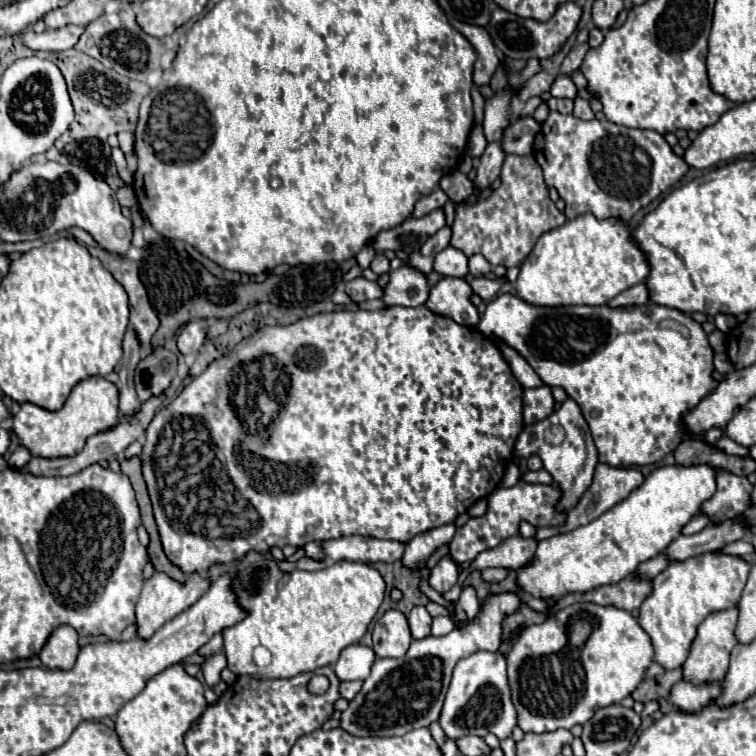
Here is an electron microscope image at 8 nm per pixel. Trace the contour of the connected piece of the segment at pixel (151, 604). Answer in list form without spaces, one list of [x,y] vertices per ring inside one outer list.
[[[153,573],[149,581],[145,581],[141,597],[137,601],[137,611],[135,611],[135,627],[137,627],[137,637],[147,641],[151,635],[163,627],[167,621],[177,617],[179,613],[187,611],[205,591],[209,589],[209,581],[203,575],[189,575],[185,577],[185,585],[169,579],[165,573]]]

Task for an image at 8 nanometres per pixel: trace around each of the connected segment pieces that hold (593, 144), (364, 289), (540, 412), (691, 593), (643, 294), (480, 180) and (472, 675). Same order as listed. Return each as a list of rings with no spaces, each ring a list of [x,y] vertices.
[[[551,111],[547,121],[541,125],[541,131],[535,137],[533,157],[543,169],[545,185],[555,187],[559,197],[565,201],[567,219],[575,219],[581,213],[593,213],[597,219],[621,217],[629,221],[641,207],[647,207],[669,187],[679,183],[689,169],[689,165],[671,151],[663,135],[657,131],[629,129],[599,119],[583,121],[575,115],[561,115],[559,111]]]
[[[357,277],[345,285],[345,293],[351,297],[353,303],[363,303],[367,299],[381,299],[383,287],[365,277]]]
[[[547,385],[537,389],[523,389],[523,421],[525,425],[533,425],[553,411],[553,395]]]
[[[709,551],[685,561],[669,563],[667,569],[653,579],[653,593],[641,605],[639,615],[639,625],[653,641],[655,661],[665,669],[683,665],[703,619],[713,611],[729,609],[739,603],[749,569],[751,565],[745,559],[721,551]]]
[[[639,283],[639,285],[633,285],[629,287],[627,291],[623,291],[621,295],[617,295],[615,299],[609,301],[611,307],[623,307],[623,305],[645,305],[649,303],[651,297],[649,297],[649,289],[645,283]]]
[[[501,141],[489,143],[485,153],[479,159],[479,167],[477,167],[477,177],[475,177],[475,187],[477,189],[487,189],[501,173],[503,161],[505,161],[505,151],[501,147]]]
[[[501,643],[499,653],[475,651],[455,665],[453,683],[447,689],[445,705],[439,719],[439,725],[449,739],[455,741],[465,735],[485,737],[487,733],[497,735],[497,739],[511,737],[513,729],[517,727],[517,709],[511,701],[511,687],[503,657],[509,649],[511,643]]]

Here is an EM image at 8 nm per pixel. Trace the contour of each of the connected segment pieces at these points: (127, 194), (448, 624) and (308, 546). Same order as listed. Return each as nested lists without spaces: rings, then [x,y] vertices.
[[[123,187],[116,192],[116,197],[119,204],[122,207],[132,208],[137,204],[137,196],[134,189],[129,187]]]
[[[437,616],[433,618],[431,625],[431,634],[434,636],[444,636],[454,628],[453,621],[448,616]]]
[[[315,541],[305,543],[305,545],[303,545],[303,551],[305,551],[305,557],[311,557],[311,559],[315,559],[315,561],[325,561],[325,559],[327,559],[325,553],[323,553],[323,547],[317,545]]]

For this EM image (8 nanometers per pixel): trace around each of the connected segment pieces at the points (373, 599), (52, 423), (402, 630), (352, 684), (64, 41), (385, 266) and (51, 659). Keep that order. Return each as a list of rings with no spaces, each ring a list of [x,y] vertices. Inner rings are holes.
[[[267,553],[267,555],[247,555],[245,559],[241,559],[241,565],[239,565],[239,569],[237,569],[235,593],[237,593],[239,605],[245,607],[245,609],[249,611],[249,615],[247,615],[247,619],[243,619],[241,623],[237,623],[237,625],[233,625],[233,627],[227,627],[227,629],[223,631],[223,639],[225,639],[225,655],[227,655],[227,667],[229,667],[235,675],[293,677],[293,675],[299,675],[299,673],[315,671],[317,667],[323,667],[323,665],[333,665],[333,663],[337,661],[339,653],[341,653],[347,645],[359,643],[361,637],[367,633],[369,623],[373,621],[375,613],[379,611],[379,607],[381,607],[381,603],[383,603],[385,589],[387,589],[387,585],[385,585],[385,581],[383,581],[381,573],[379,573],[375,567],[371,567],[371,565],[367,565],[367,563],[359,563],[359,561],[337,561],[337,563],[329,565],[329,567],[325,567],[325,569],[321,569],[321,571],[313,571],[313,573],[309,573],[309,571],[299,571],[299,569],[293,571],[293,573],[281,573],[281,571],[279,571],[279,565],[277,565],[277,561],[271,557],[271,553]],[[255,648],[261,651],[265,649],[270,653],[271,660],[267,666],[255,664],[253,657],[251,657],[251,653],[253,653]]]
[[[87,377],[71,389],[65,405],[59,411],[47,411],[33,403],[23,403],[21,411],[13,415],[13,431],[21,443],[39,457],[67,457],[77,455],[85,441],[101,431],[107,431],[119,423],[119,391],[115,383],[105,377]]]
[[[387,611],[373,627],[373,651],[377,657],[403,657],[411,645],[411,631],[401,611]]]
[[[347,681],[347,683],[341,683],[339,691],[341,691],[341,695],[343,695],[347,701],[351,701],[351,699],[361,691],[361,687],[363,687],[363,681]]]
[[[69,25],[63,29],[47,29],[43,33],[33,33],[33,31],[25,31],[21,37],[21,41],[29,47],[29,49],[41,49],[41,51],[67,51],[73,49],[79,41],[79,37],[83,35],[85,27],[77,27],[77,25]]]
[[[377,253],[375,259],[371,261],[371,271],[375,271],[377,275],[389,273],[389,259],[387,259],[383,253]]]
[[[59,627],[49,637],[49,643],[43,647],[43,651],[39,653],[41,663],[47,669],[61,669],[61,671],[73,669],[75,659],[77,659],[79,651],[81,651],[77,639],[79,637],[71,627]]]

